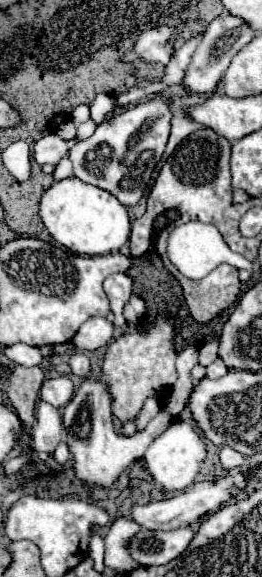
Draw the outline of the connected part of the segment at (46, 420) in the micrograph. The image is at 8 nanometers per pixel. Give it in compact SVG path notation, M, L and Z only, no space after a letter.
M40 401L36 409L36 425L32 429L32 449L34 451L44 451L44 453L54 453L58 443L62 441L62 417L58 409L54 409L50 403Z

